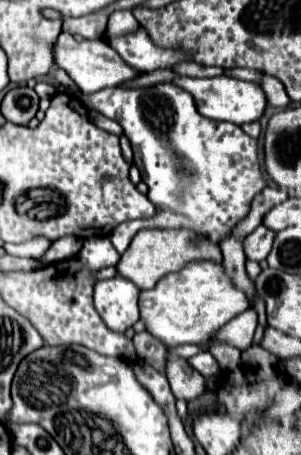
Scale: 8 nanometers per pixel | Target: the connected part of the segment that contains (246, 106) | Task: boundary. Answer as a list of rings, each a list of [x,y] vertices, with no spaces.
[[[178,76],[172,80],[172,84],[190,92],[196,100],[198,112],[206,118],[212,118],[212,120],[224,120],[224,122],[232,122],[232,124],[240,126],[240,124],[258,120],[266,108],[266,96],[264,96],[262,88],[254,82],[244,82],[238,78],[230,78],[230,76],[218,76],[218,78]]]

